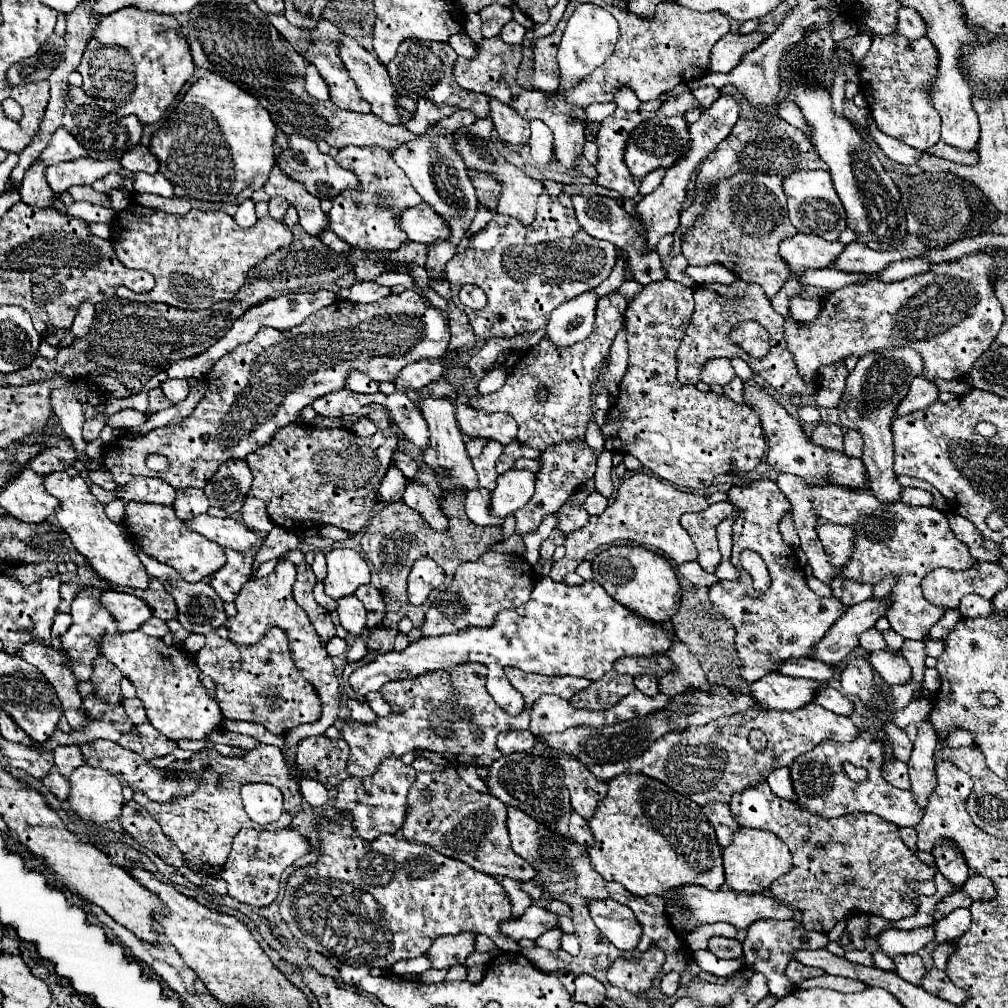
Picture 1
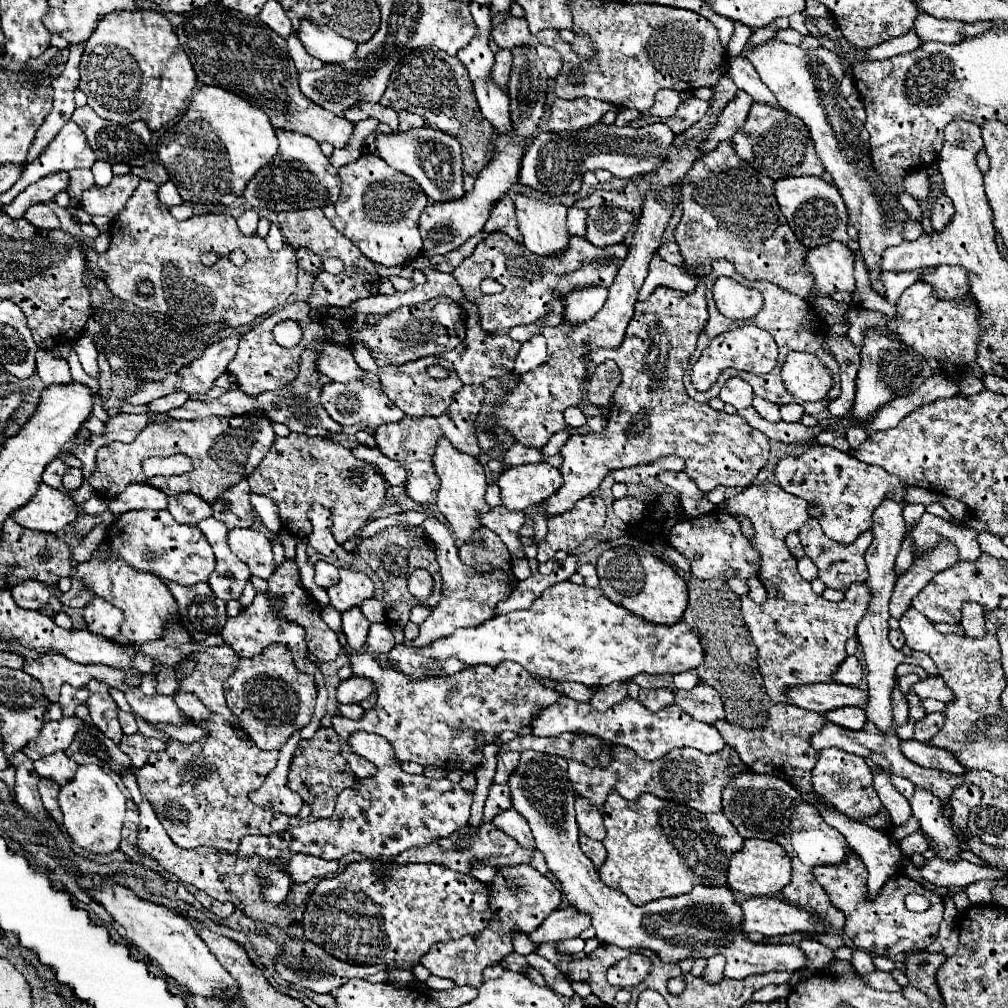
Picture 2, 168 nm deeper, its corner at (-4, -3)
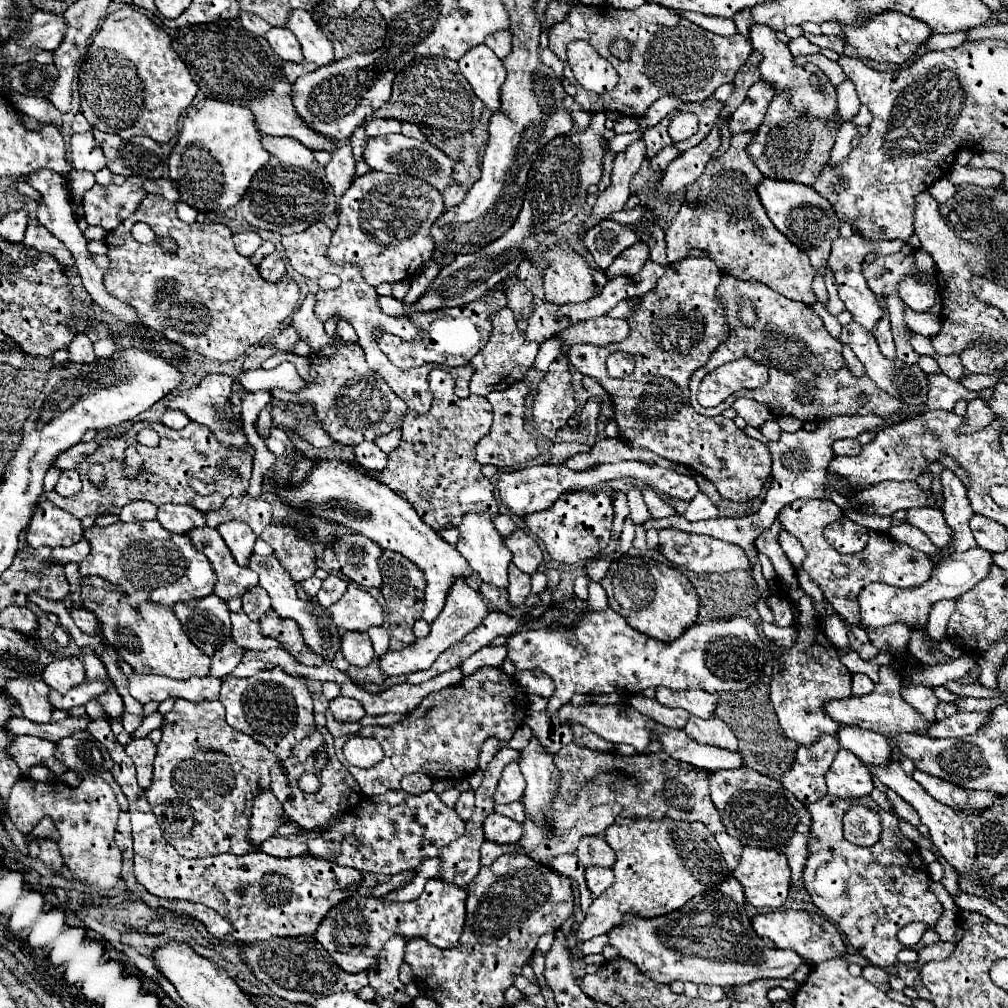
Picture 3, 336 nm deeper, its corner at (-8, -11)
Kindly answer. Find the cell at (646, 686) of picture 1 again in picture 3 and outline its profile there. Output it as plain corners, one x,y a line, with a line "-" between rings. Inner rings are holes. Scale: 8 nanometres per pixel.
633,694
629,698
629,704
633,708
637,708
641,714
645,714
645,716
653,718
655,722
661,722
663,726
669,726
669,728
683,728
689,718
689,712
685,712
681,708
669,708
669,706
657,704
657,700
649,700
641,694

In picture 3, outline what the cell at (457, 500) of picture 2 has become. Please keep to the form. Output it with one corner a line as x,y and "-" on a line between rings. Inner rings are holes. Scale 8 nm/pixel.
467,512
461,520
461,524
457,526
459,530
459,542
457,542
457,550
461,552
461,556
465,556
465,560
469,562
469,566
481,576
483,582
489,582
493,586
507,586
507,568
511,564
511,552
505,548
501,534
497,532
493,520
489,514
481,512

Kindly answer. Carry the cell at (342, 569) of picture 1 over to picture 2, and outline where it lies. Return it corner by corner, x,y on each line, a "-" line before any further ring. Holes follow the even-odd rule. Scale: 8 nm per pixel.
341,568
339,574
339,584
327,590
329,602
337,612
347,612
355,606
361,606
365,600
373,598
373,582
363,572

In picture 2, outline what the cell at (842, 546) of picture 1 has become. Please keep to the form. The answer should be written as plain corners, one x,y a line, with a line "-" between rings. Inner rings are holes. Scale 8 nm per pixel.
809,518
801,528
799,528
799,538
801,538
801,544
803,544
803,550
805,550
805,556
809,556
815,566
819,568
819,578
823,580
823,584
827,588
833,588
833,590
839,590
839,592
845,592
849,584
853,582
859,582
859,580
867,580
867,566
865,566
865,560
863,560
863,554
865,550
869,548
871,540
873,540
873,532
863,532
853,544
845,546
845,544
835,544
833,540
829,540
817,518

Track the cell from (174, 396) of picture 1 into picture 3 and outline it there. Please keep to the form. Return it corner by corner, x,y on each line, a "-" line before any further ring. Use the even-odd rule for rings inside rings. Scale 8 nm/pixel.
167,408
167,410
163,412
163,416
161,416
161,422
163,422
165,426
169,426
169,428
181,430
181,428
185,428
185,426
189,424
189,418
185,416
185,412
179,412
179,410
171,410
171,408

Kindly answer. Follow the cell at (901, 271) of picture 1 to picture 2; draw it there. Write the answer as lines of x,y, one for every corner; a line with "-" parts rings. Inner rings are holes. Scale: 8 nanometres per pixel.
937,266
935,272
927,274
923,280
929,282
937,298
943,300
953,300
971,290
969,278
961,266

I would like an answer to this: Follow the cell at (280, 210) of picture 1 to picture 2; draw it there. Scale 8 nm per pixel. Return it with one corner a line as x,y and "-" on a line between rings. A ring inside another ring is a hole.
271,224
269,236
267,236
267,246
269,246
271,252
281,250
281,246
283,246
283,236
281,236
281,232
279,232
279,228
275,224

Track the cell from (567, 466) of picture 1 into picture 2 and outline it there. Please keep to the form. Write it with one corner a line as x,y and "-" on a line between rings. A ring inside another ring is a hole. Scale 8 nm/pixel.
691,272
691,276
699,278
693,292
687,294
659,286
645,302
635,304
635,316
627,326
621,348
587,352
593,364
597,364
597,360
615,360
621,370
621,384
613,394
607,428
601,434
571,436
561,448
565,482
535,512
533,528
537,542
547,534
547,516
573,508
573,504
589,496
611,470
651,464
667,454
677,454
685,460
685,474
697,482
701,492
709,492
715,486
747,488
767,464
769,440
765,434
745,424
739,416
729,416
723,410
713,410
709,404
691,400
683,388
681,374
685,368
681,368
681,364
689,364
697,336
709,320
705,278
695,272
-
653,376
661,376
661,380
653,382

